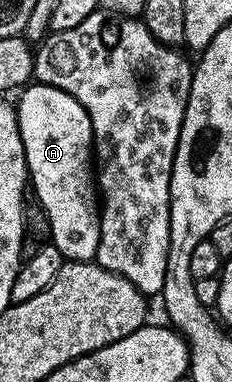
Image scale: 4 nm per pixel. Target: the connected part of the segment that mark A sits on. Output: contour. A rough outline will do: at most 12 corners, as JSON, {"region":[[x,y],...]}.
{"region":[[30,83],[18,131],[50,241],[94,261],[94,132],[72,95]]}

